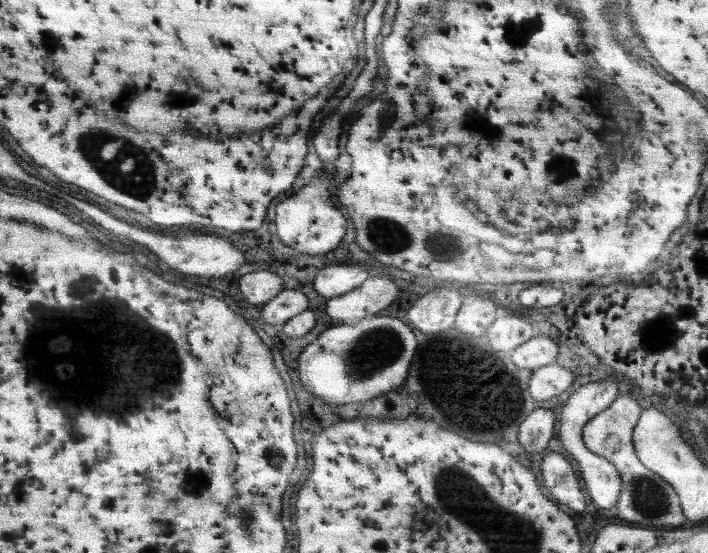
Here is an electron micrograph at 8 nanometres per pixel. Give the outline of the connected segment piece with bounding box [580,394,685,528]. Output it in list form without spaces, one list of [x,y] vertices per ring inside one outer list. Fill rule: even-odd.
[[[619,394],[613,402],[609,403],[605,410],[593,415],[583,426],[580,432],[583,445],[593,452],[601,455],[619,473],[621,479],[621,490],[615,502],[614,510],[619,514],[619,518],[637,522],[641,528],[657,528],[657,526],[681,526],[685,522],[681,507],[679,506],[678,496],[657,474],[645,469],[641,461],[633,451],[632,430],[640,415],[637,402],[629,394]]]

